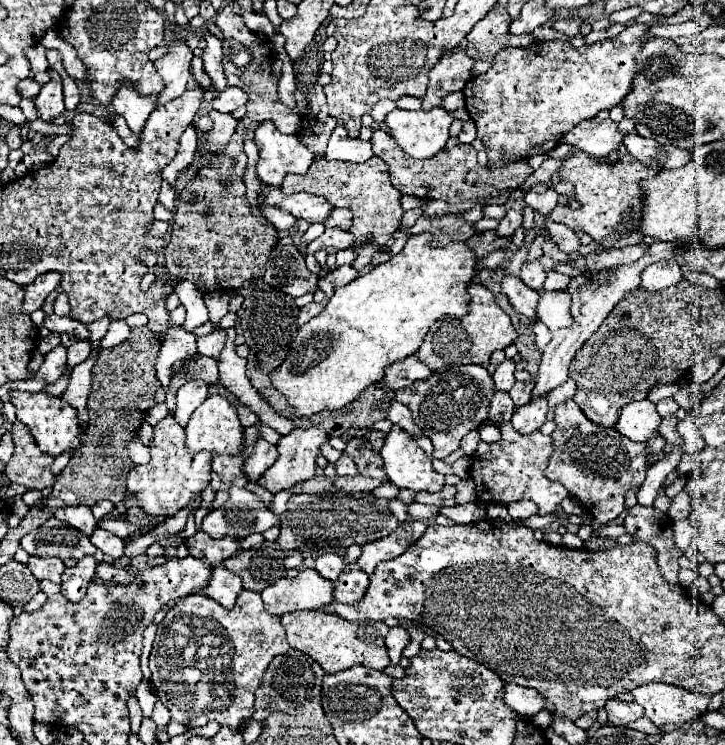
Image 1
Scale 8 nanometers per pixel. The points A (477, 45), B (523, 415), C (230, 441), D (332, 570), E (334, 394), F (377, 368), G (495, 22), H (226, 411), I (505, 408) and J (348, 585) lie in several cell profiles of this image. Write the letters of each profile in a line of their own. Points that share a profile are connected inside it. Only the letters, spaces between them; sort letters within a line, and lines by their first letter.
A G
B
C H
D
E F
I
J

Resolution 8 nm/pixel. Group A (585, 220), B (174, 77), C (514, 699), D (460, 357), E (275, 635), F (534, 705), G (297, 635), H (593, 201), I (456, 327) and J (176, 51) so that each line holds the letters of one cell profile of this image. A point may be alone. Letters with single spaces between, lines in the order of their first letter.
A H
B J
C F
D I
E
G

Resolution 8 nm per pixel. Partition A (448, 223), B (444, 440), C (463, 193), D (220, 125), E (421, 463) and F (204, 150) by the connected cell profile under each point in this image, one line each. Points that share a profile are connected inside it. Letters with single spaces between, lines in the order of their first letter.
A
B
C
D F
E

